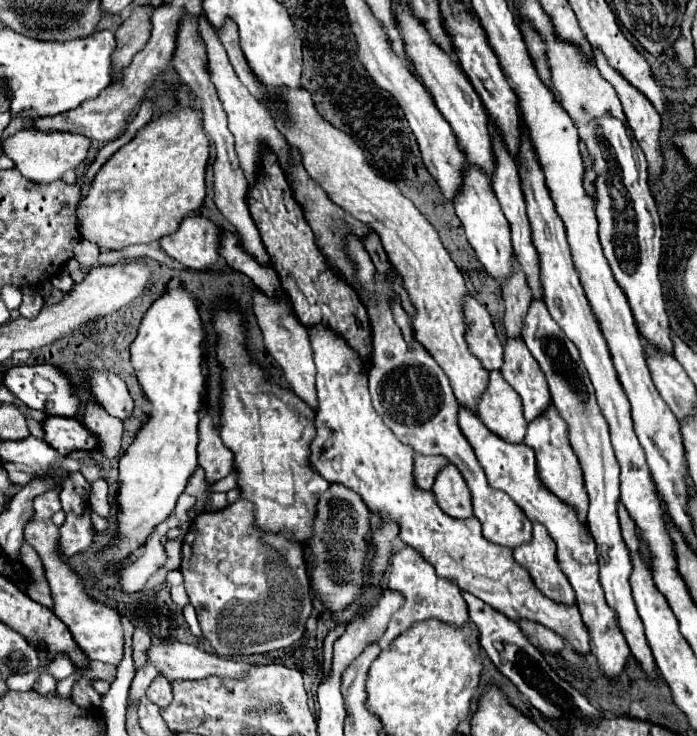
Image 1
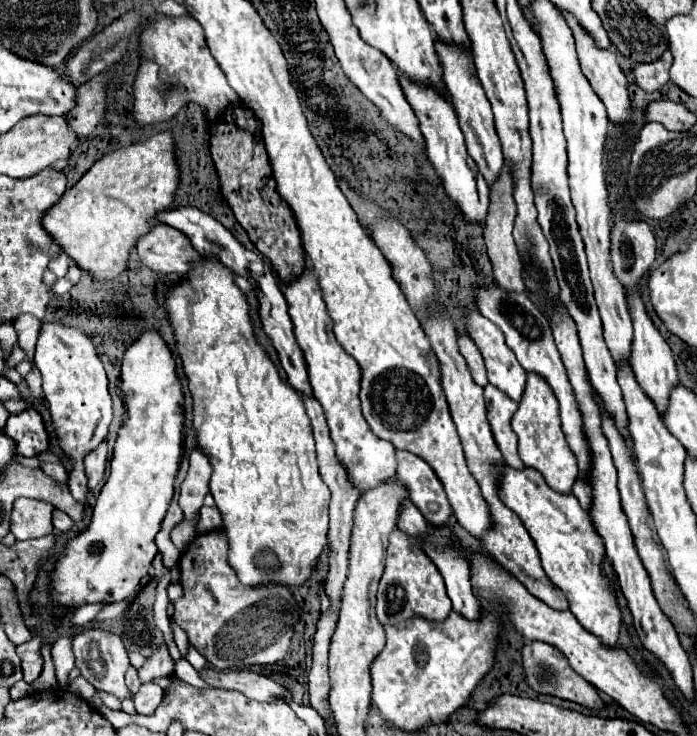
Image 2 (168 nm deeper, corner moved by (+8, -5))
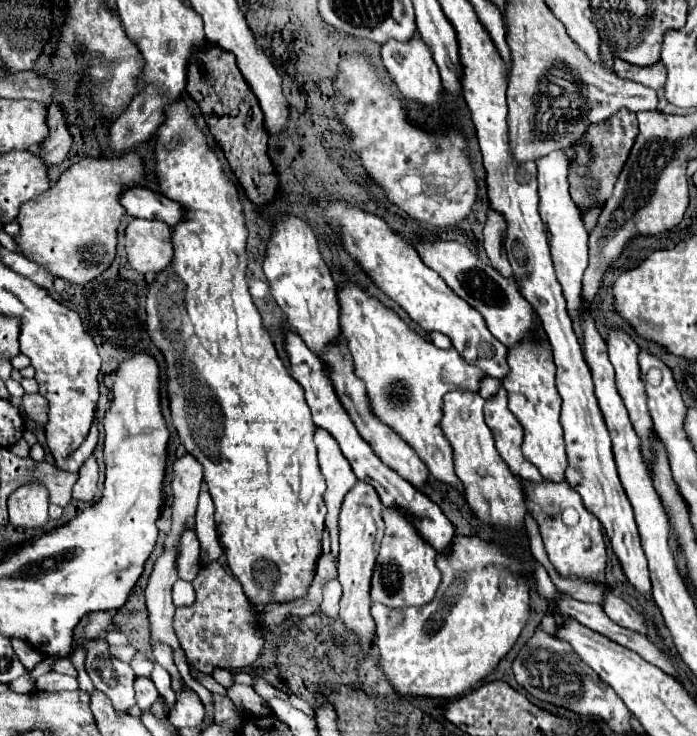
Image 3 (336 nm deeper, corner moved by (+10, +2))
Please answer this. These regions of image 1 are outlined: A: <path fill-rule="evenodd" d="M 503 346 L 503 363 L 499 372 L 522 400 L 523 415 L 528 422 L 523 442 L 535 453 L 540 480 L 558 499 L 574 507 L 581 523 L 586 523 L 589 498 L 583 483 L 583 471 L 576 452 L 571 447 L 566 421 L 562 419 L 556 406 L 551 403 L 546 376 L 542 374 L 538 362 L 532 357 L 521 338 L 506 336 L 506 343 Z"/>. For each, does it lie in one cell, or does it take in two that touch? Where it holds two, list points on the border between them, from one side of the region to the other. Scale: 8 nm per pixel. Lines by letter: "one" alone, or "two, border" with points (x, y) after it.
A: two, border (550, 402), (543, 412), (528, 422)

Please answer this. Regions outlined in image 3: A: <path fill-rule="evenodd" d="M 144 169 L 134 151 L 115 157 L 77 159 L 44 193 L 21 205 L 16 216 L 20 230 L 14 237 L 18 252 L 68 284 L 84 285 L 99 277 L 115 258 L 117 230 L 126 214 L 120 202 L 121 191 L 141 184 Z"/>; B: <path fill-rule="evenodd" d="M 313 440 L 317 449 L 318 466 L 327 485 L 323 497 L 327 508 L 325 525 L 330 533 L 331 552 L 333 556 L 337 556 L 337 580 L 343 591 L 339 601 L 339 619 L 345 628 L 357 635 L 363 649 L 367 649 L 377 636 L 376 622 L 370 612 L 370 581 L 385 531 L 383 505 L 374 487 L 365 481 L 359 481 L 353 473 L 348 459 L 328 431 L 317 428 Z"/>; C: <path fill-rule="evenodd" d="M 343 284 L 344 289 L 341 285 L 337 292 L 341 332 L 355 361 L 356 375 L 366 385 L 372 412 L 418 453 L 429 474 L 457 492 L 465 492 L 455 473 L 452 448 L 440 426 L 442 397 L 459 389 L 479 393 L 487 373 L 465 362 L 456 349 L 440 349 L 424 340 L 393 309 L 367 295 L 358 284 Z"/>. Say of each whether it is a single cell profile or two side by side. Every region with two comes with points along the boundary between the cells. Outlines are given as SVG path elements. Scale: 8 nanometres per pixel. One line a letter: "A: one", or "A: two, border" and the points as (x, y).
A: one
B: two, border (358, 480), (345, 493), (341, 501), (337, 518), (338, 556)
C: one

